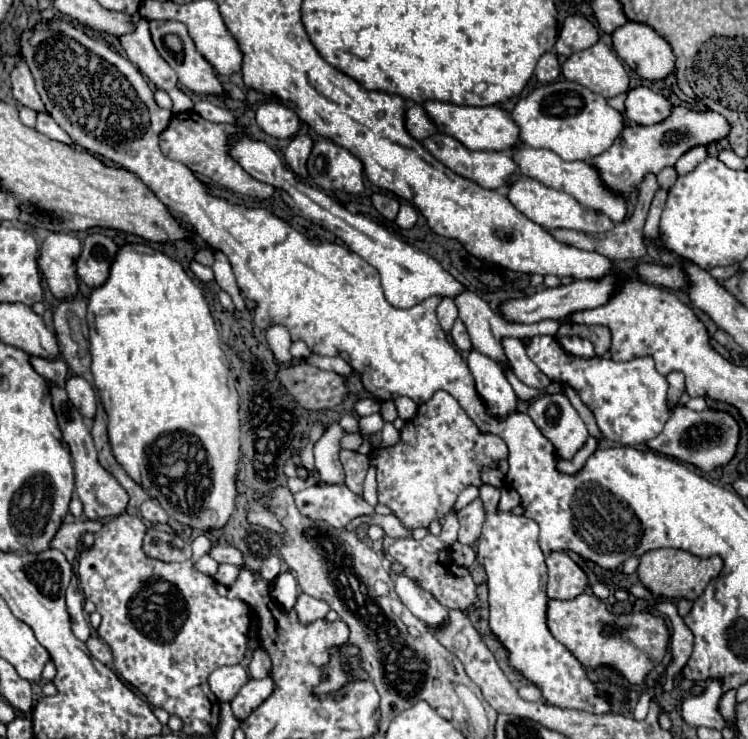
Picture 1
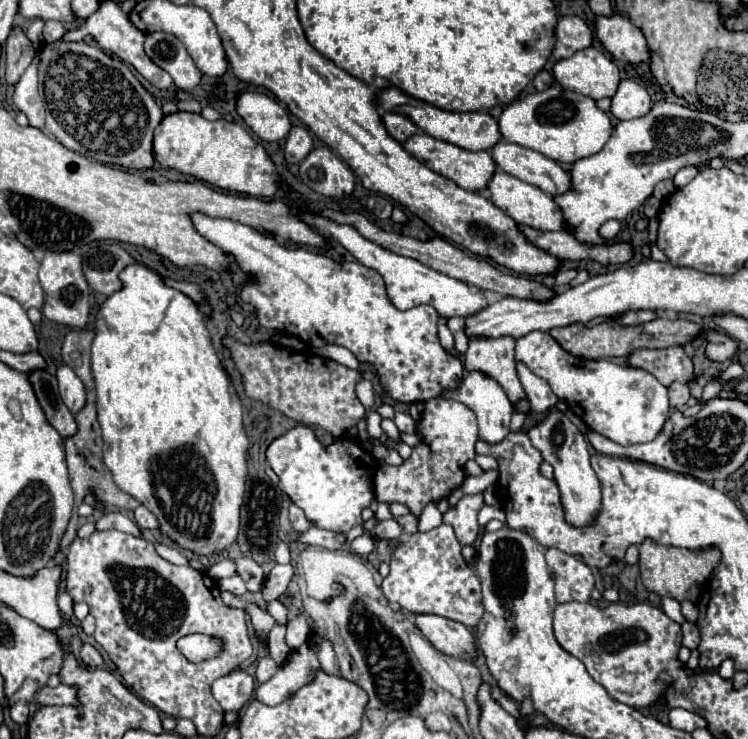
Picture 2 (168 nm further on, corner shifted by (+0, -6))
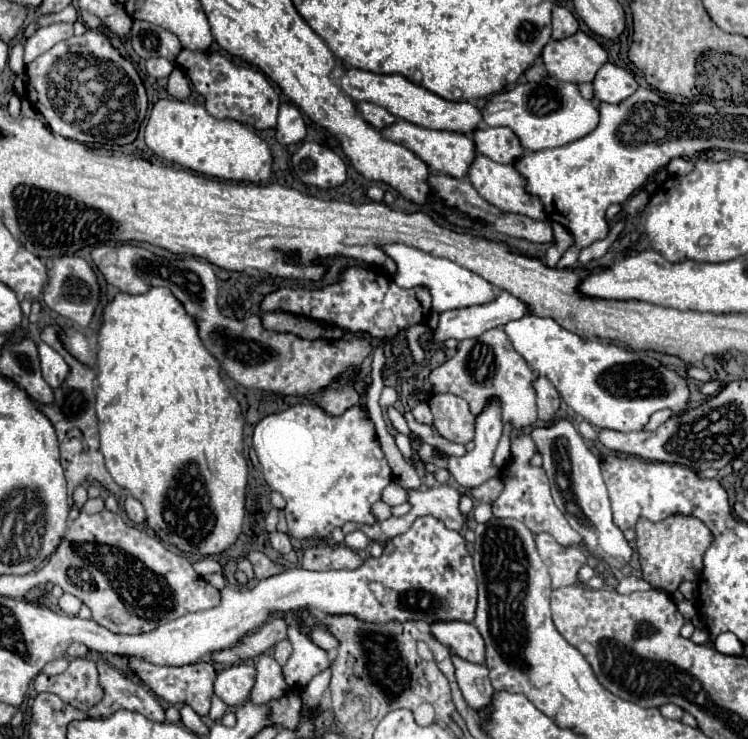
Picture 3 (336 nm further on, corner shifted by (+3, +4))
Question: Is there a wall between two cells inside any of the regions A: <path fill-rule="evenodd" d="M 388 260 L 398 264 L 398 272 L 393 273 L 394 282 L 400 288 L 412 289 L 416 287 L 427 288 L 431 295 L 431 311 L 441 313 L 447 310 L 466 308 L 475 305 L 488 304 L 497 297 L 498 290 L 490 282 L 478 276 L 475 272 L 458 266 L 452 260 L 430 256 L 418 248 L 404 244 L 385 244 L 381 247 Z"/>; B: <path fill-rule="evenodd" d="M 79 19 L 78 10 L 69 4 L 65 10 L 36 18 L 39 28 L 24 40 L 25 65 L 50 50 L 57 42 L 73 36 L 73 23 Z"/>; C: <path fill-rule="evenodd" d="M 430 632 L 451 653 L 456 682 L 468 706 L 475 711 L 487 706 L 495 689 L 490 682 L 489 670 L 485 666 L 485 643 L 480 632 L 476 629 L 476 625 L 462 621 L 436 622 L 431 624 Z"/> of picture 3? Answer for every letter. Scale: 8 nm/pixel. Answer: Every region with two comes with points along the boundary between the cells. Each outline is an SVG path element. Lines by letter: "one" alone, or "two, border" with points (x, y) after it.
A: one
B: two, border (72, 23), (55, 22), (39, 26)
C: two, border (451, 654), (455, 653), (467, 661), (484, 664)

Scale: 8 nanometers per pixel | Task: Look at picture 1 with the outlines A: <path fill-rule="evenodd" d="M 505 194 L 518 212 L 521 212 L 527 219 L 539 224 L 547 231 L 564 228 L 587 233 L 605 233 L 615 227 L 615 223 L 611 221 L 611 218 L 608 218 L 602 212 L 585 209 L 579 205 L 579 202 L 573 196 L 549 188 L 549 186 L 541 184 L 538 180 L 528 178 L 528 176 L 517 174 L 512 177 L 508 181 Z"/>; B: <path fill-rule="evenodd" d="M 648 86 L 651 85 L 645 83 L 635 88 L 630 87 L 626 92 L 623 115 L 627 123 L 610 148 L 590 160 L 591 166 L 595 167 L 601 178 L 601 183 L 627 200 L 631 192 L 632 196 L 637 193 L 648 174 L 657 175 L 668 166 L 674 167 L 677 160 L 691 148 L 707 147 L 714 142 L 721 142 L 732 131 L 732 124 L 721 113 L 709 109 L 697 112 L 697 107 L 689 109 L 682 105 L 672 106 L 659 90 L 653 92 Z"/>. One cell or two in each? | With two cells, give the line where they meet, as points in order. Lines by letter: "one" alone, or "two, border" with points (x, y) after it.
A: one
B: two, border (672, 106), (668, 114), (655, 123), (627, 122)

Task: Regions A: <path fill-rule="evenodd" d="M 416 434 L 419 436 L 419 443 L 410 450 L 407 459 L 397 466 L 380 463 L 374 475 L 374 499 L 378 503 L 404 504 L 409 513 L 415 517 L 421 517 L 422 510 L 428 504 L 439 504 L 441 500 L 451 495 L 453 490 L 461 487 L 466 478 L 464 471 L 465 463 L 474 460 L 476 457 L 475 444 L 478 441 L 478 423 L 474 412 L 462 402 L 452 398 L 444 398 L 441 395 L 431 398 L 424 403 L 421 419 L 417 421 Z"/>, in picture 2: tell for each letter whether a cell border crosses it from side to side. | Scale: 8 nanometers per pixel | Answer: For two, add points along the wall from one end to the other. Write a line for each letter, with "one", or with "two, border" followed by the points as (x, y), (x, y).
A: one

